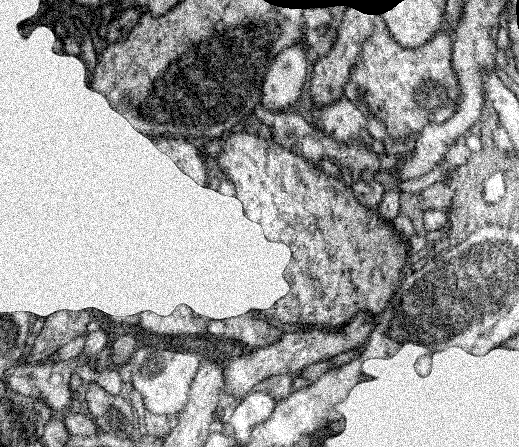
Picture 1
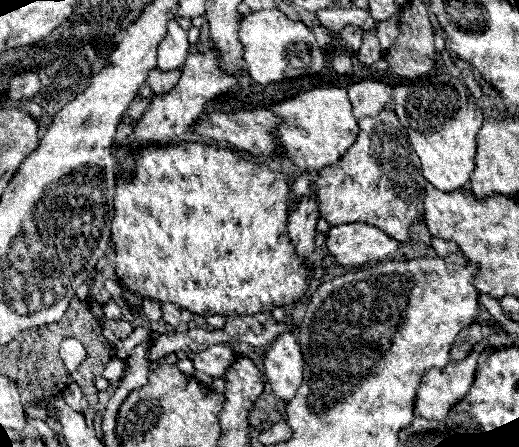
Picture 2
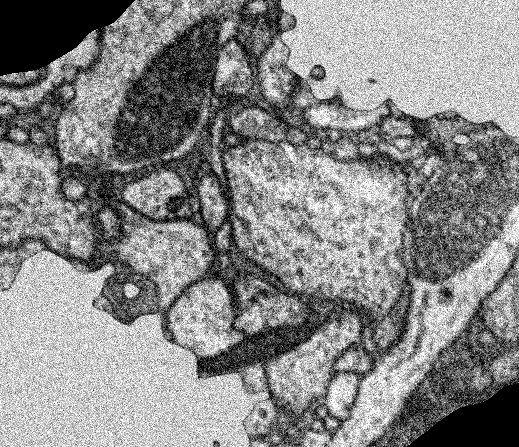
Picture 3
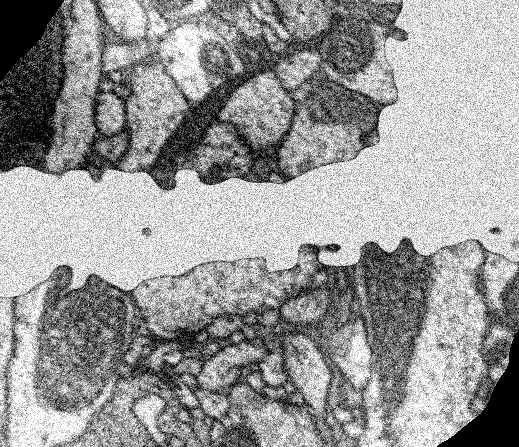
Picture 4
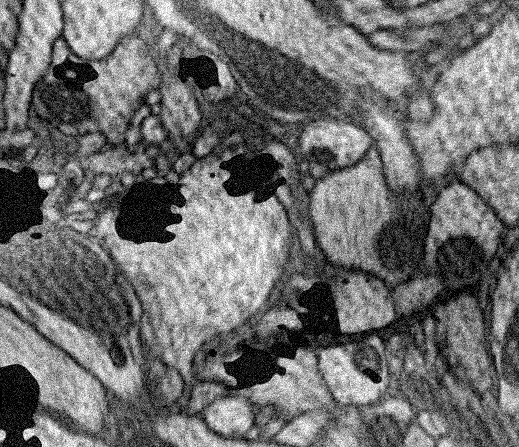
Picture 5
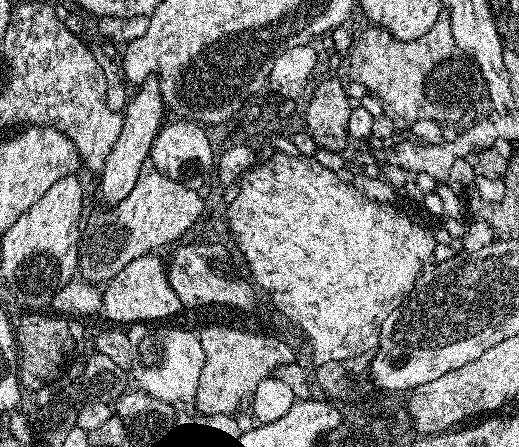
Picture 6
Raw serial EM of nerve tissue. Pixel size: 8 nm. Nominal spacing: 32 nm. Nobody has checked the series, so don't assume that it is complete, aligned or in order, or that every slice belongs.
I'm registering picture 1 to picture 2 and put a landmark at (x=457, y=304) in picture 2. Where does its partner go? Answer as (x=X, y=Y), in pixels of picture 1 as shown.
(x=116, y=68)

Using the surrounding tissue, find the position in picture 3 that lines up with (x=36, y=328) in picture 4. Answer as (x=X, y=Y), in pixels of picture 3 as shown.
(x=503, y=232)

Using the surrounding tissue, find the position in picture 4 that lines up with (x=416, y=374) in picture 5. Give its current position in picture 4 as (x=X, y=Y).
(x=239, y=14)

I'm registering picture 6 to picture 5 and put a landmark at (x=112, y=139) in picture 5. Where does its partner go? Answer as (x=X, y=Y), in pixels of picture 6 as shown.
(x=406, y=129)

